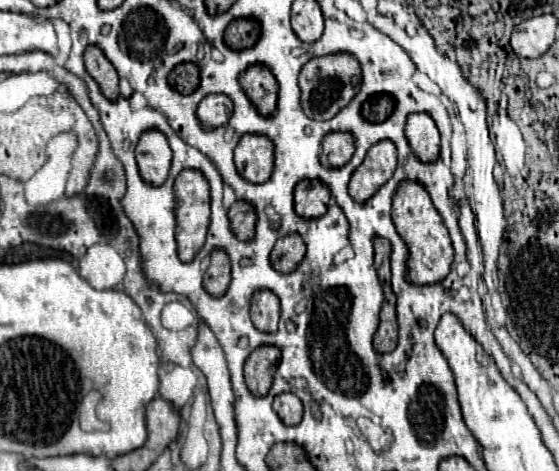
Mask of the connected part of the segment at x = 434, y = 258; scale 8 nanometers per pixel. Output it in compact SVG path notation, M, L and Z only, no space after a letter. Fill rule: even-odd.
M402 181L400 187L396 189L394 201L392 201L392 221L396 225L398 235L404 239L410 251L408 259L408 281L416 285L430 285L430 283L440 283L448 273L454 263L454 249L452 241L448 235L448 229L436 211L430 193L426 187L418 181Z

